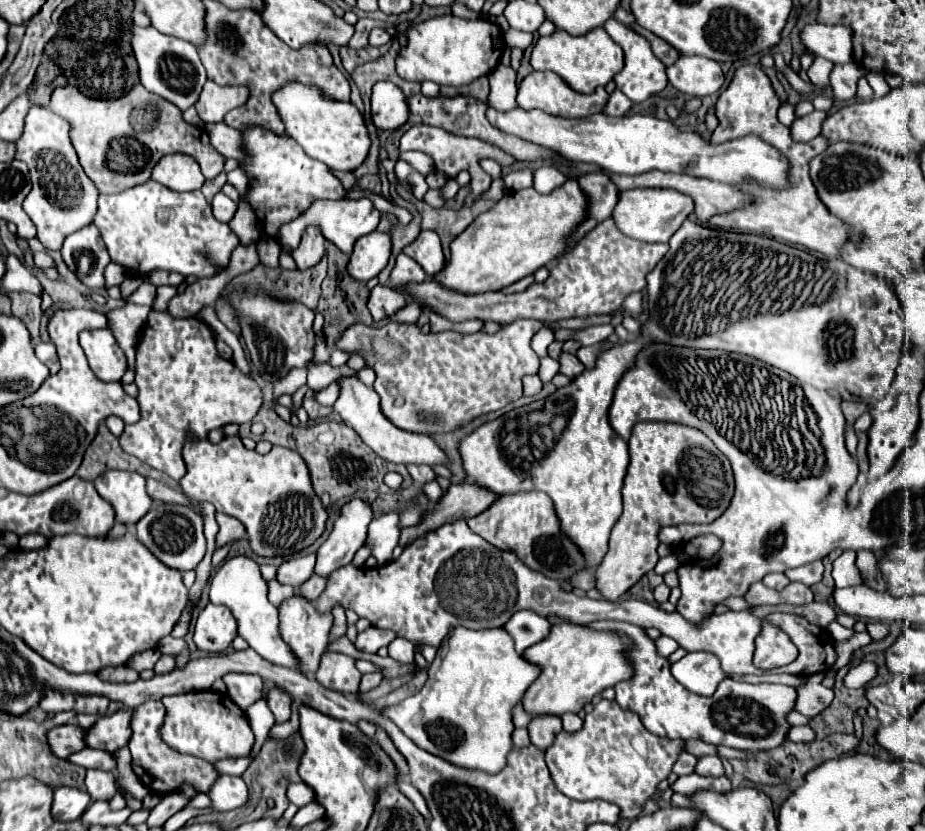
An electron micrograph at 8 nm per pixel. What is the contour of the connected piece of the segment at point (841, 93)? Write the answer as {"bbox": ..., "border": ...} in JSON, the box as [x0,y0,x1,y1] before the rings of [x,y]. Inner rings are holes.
{"bbox":[831,63,863,101],"border":[[[855,63],[847,65],[835,65],[831,71],[831,87],[835,99],[847,101],[855,97],[857,91],[857,81],[863,75],[861,69],[857,69]]]}

